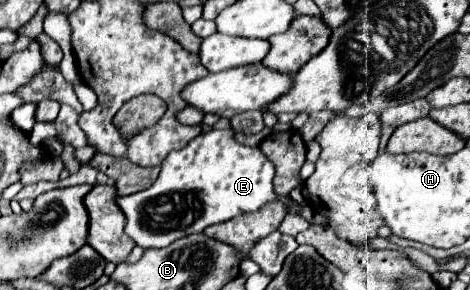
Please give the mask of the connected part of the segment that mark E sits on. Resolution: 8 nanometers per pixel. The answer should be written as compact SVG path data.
M231 128L227 130L209 130L193 138L185 148L171 152L163 166L161 174L155 180L153 186L147 190L141 190L131 196L117 198L117 204L127 216L127 226L125 232L135 240L137 246L141 248L165 248L177 238L203 232L211 224L219 224L225 220L231 220L243 212L255 212L263 204L277 200L279 196L273 192L273 176L275 176L275 166L263 156L263 152L253 146L243 146L235 140L235 132Z

